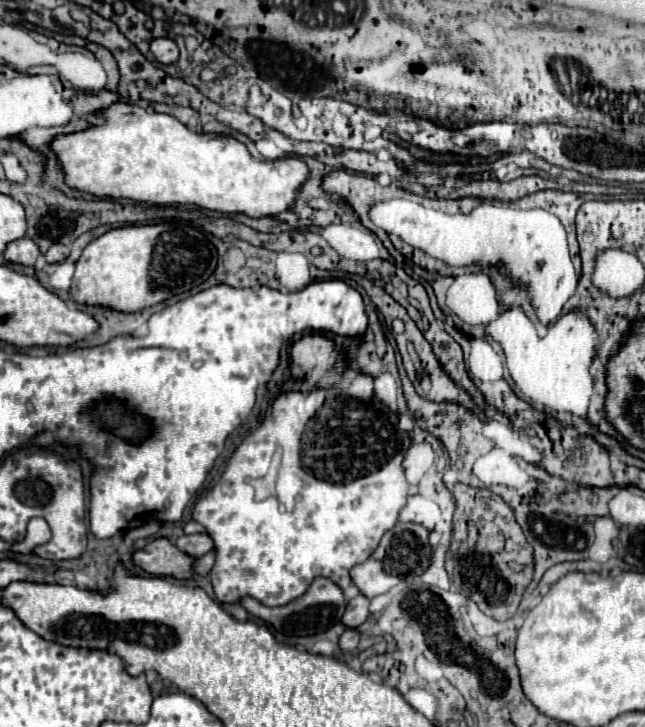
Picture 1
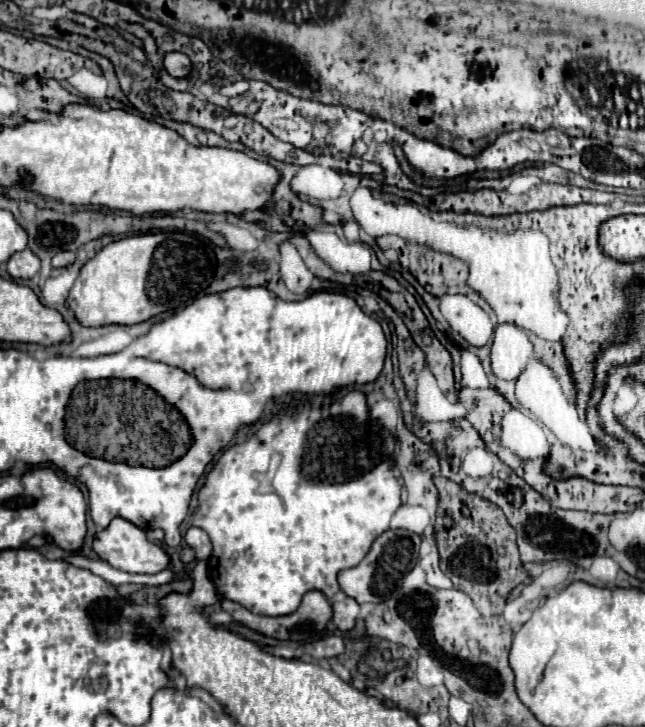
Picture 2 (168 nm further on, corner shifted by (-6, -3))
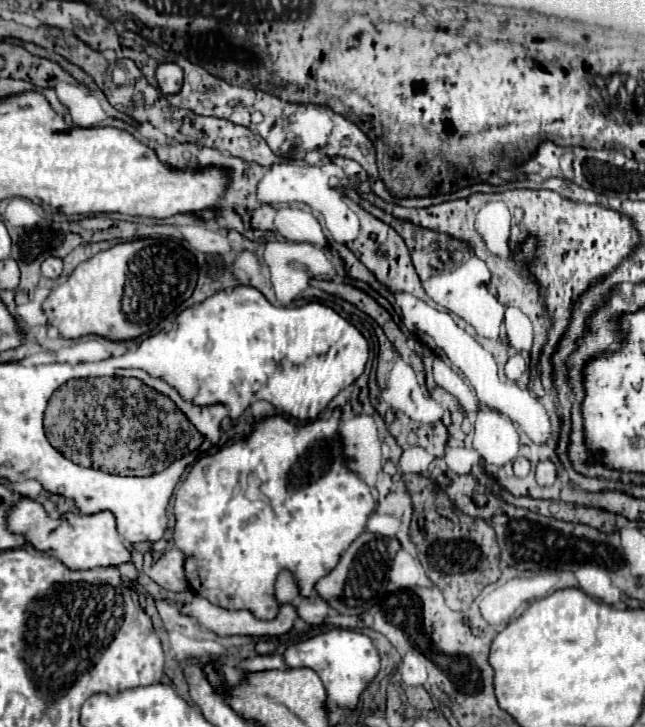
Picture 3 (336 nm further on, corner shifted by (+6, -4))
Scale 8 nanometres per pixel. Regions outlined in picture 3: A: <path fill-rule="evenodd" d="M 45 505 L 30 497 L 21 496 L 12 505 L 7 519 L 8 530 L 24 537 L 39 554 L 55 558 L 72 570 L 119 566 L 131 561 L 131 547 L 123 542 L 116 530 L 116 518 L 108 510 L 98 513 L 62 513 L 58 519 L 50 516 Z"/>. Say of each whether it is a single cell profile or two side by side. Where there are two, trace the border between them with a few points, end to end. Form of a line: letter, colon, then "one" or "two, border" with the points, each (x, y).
A: one

